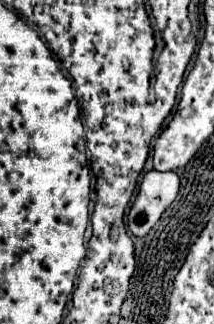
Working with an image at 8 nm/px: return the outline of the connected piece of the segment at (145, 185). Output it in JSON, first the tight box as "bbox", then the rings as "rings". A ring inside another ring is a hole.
{"bbox":[128,171,180,237],"rings":[[[148,171],[140,183],[138,197],[128,213],[128,229],[136,237],[148,235],[164,209],[176,199],[180,179],[176,173]]]}

